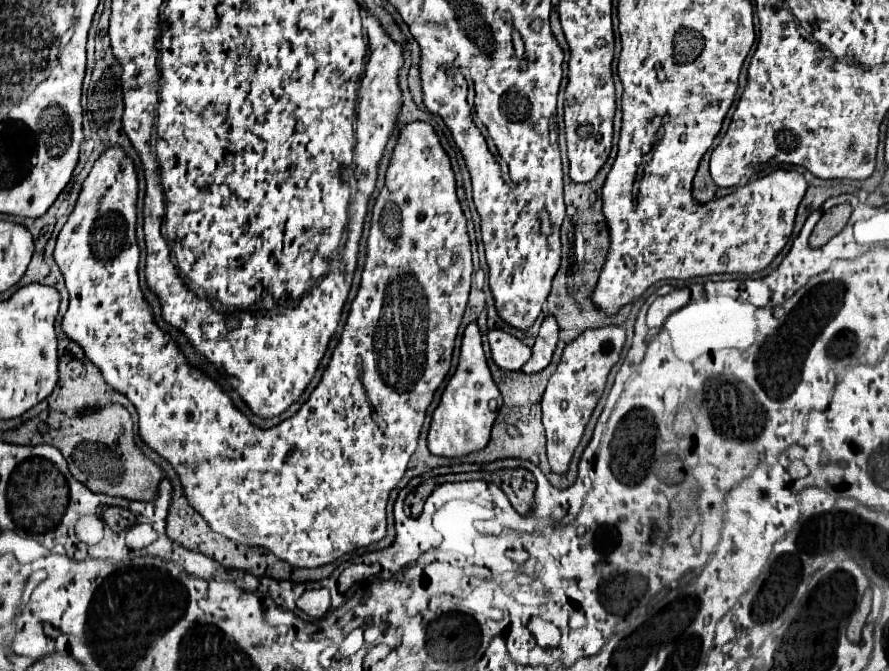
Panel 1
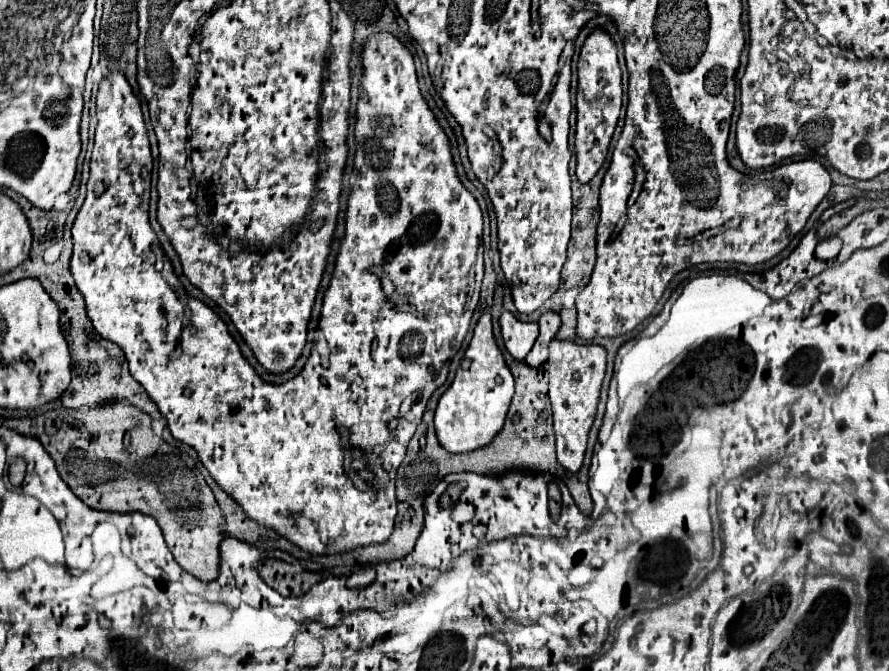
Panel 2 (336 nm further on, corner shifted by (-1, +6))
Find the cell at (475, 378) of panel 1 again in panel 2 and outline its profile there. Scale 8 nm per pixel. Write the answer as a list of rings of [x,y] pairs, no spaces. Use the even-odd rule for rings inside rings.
[[[482,314],[474,328],[472,342],[464,354],[464,360],[456,370],[452,386],[438,400],[434,426],[440,444],[448,452],[472,452],[488,446],[504,426],[512,394],[514,378],[508,370],[508,364],[504,362],[502,352],[496,346],[490,314]]]

